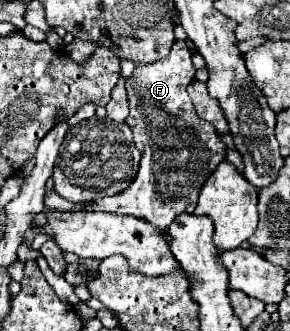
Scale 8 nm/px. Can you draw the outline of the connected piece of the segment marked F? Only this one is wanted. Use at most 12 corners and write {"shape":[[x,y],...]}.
{"shape":[[186,41],[126,81],[142,151],[126,193],[90,211],[168,229],[226,159],[188,97]]}

